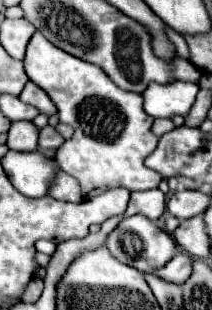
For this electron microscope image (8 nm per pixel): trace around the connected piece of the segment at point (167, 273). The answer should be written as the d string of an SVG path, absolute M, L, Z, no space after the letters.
M179 253L163 269L159 269L155 273L169 283L183 283L183 281L187 281L187 277L191 277L191 269L193 269L193 257Z

